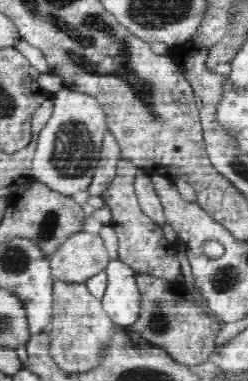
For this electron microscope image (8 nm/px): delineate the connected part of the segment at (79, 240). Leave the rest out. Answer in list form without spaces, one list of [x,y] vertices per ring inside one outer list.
[[[76,232],[50,256],[52,280],[64,283],[85,283],[106,271],[111,258],[103,240],[97,234]]]

